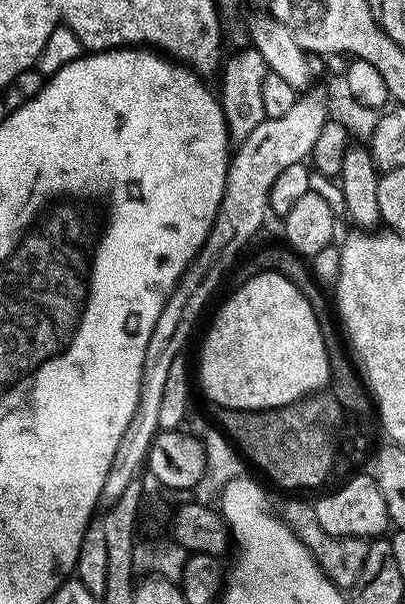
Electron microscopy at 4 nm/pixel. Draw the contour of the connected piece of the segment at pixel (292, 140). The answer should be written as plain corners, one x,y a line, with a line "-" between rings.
301,93
296,99
294,108
290,108
290,112
286,112
286,116
265,118
262,124
258,124
258,128
254,128
254,132
250,132
250,136
246,136
246,140
242,140
235,147
228,164
222,204
218,208
216,219
208,233
208,239
204,241
204,247
196,254
196,259
193,260
191,266
180,277
180,283
172,289
172,294
162,308
162,316
158,316
158,324
154,324
154,332
150,332
150,340
146,344
146,356
142,360
142,382
148,382
148,378
152,378
152,382
160,382
160,386
166,388
166,379
170,376
170,364
174,364
174,360
185,353
184,345
187,344
188,337
191,336
192,329
195,328
196,321
199,320
200,313
204,310
204,305
211,300
212,293
219,288
220,281
223,280
224,273
228,270
228,265
235,260
236,253
259,232
264,217
269,217
268,197
270,188
274,186
274,180
278,180
280,173
285,168
290,168
290,164
304,162
311,155
314,140
318,140
322,128
330,120
328,106
324,103
323,96
312,93

